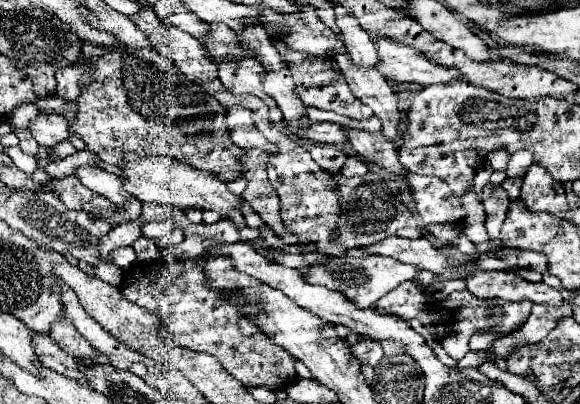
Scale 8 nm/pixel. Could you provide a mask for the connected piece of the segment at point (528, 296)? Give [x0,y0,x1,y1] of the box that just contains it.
[466,269,563,308]

